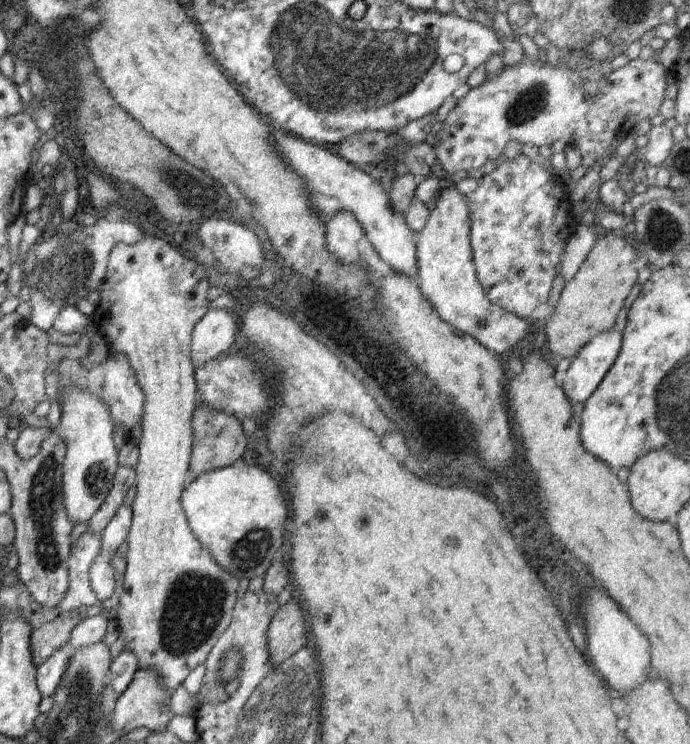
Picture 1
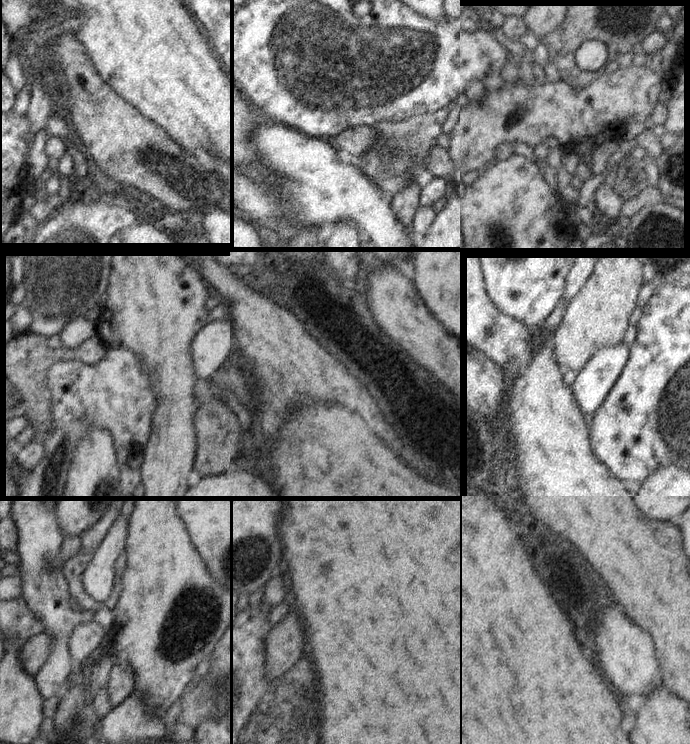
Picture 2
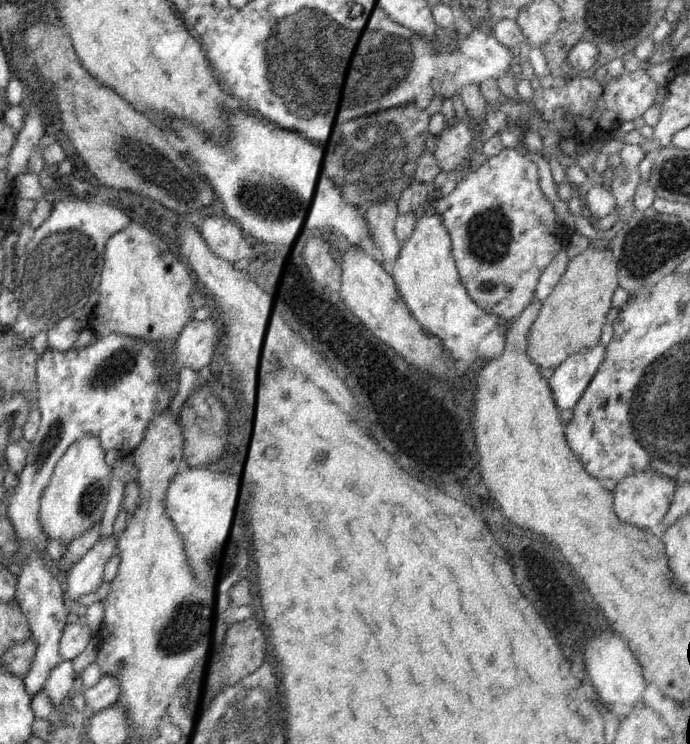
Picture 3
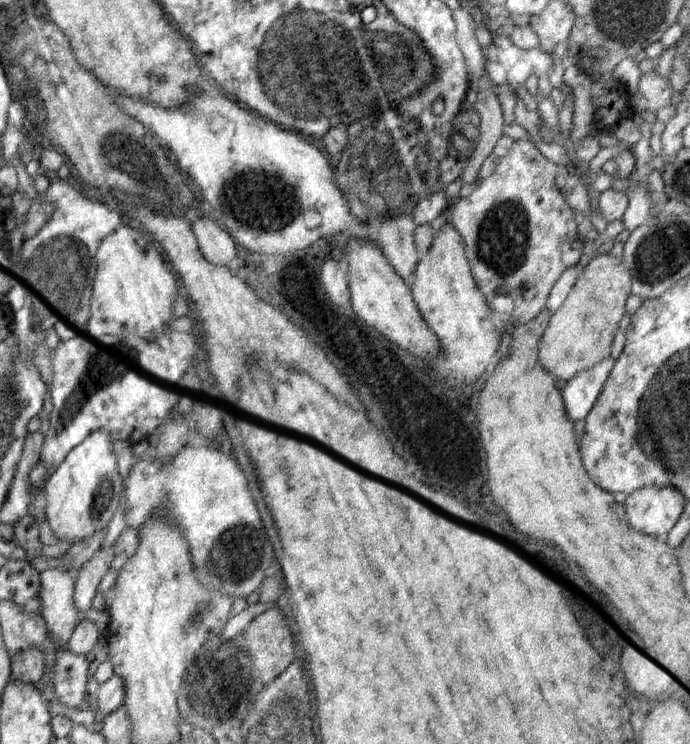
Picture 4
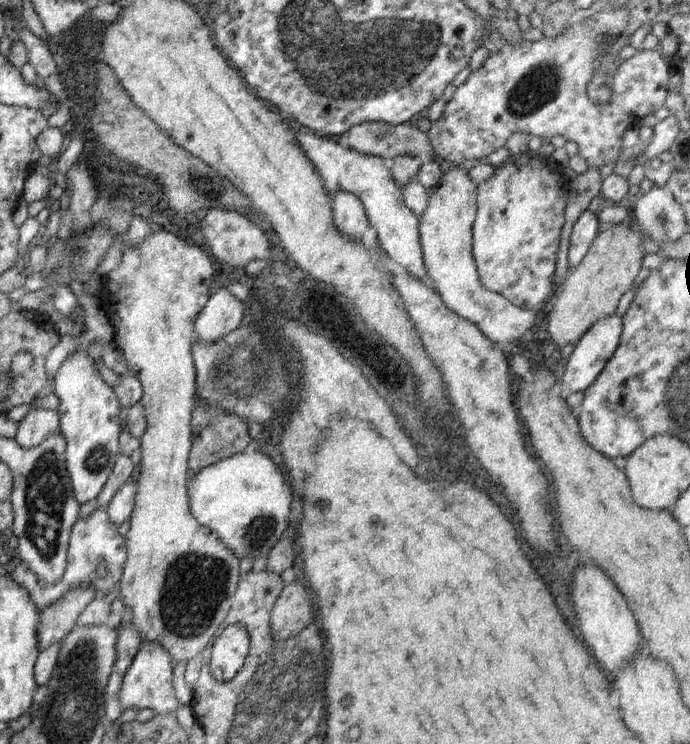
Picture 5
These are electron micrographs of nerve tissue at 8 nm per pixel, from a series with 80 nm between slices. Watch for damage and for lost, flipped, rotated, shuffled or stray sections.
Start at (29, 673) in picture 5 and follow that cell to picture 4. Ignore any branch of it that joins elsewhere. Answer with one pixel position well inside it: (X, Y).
(25, 721)

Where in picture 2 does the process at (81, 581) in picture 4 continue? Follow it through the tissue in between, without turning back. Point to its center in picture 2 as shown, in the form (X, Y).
(98, 578)

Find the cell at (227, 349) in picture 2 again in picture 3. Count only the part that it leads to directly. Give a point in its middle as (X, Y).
(112, 390)

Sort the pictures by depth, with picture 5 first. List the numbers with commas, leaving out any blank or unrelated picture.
5, 1, 2, 3, 4

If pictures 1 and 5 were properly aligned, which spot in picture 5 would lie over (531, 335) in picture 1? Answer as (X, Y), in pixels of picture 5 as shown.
(533, 325)

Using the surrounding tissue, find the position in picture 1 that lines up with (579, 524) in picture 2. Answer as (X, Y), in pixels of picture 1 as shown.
(577, 525)

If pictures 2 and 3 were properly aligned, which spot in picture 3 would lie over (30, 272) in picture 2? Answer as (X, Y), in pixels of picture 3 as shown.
(22, 265)

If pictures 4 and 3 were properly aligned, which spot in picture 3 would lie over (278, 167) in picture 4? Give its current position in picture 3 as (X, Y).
(283, 163)

